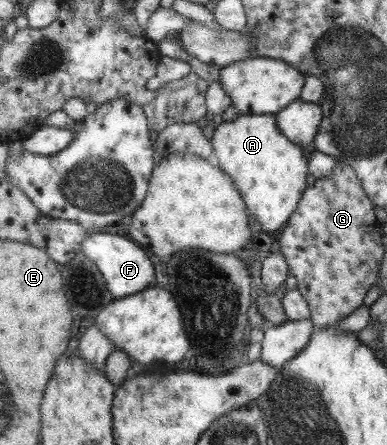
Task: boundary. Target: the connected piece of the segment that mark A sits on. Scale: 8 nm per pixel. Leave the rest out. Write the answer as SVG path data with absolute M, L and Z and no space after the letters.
M274 114L239 115L214 127L210 138L217 166L231 179L265 234L275 237L286 225L306 187L307 159L276 127Z

